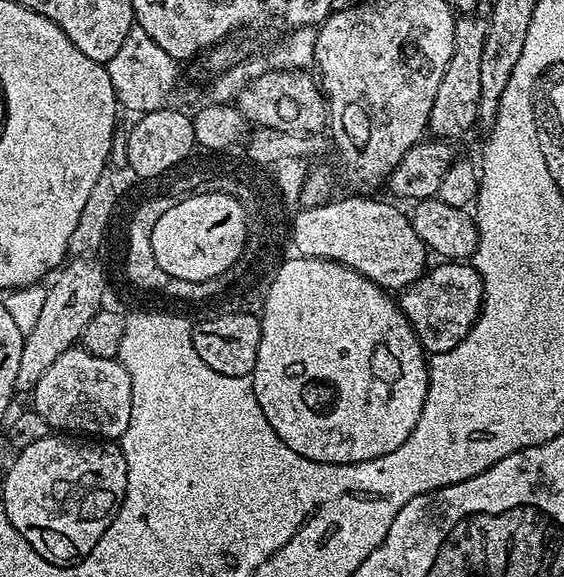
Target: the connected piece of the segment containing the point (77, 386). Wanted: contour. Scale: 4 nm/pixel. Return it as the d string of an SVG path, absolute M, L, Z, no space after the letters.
M73 346L67 348L52 363L50 370L46 370L42 378L38 378L38 386L32 389L30 399L31 407L38 414L42 414L42 418L46 418L49 429L59 430L64 434L83 434L85 437L99 438L104 442L116 442L126 434L126 426L130 426L132 375L123 368L119 359L98 358L82 346Z

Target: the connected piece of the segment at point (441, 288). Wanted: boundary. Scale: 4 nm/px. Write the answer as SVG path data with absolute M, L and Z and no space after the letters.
M440 262L437 268L429 267L419 280L403 289L399 293L398 303L425 353L454 350L454 346L470 334L480 317L480 308L484 304L484 283L471 263Z

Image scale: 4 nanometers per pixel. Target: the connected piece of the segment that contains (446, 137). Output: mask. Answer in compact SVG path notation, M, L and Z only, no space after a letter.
M464 14L457 19L454 30L454 54L450 54L450 62L446 66L446 74L442 74L442 82L438 82L438 94L434 94L434 106L430 110L428 132L444 142L456 140L464 136L480 120L480 95L482 94L482 50L486 46L488 20L475 20L472 14Z

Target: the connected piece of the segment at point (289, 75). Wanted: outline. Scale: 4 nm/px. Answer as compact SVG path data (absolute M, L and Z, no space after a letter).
M280 68L263 72L237 91L234 105L249 125L256 128L270 127L274 131L315 134L314 132L320 132L323 128L325 131L330 120L328 97L324 95L317 77L308 70Z

